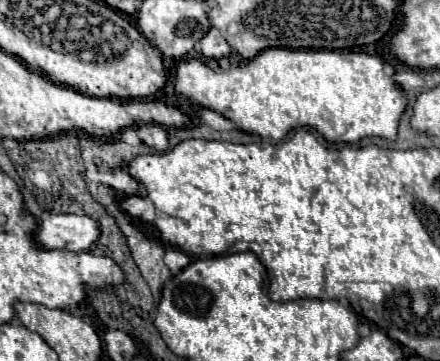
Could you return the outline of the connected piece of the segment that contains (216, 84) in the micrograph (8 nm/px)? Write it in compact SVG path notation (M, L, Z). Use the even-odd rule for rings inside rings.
M268 48L264 52L260 52L256 58L252 60L242 60L242 64L234 66L234 68L228 68L228 70L220 70L220 68L210 68L206 66L204 62L200 60L188 60L188 62L178 62L176 66L176 90L180 94L184 94L186 98L190 100L196 100L200 106L204 108L210 108L222 116L226 116L228 120L232 120L240 130L248 132L248 134L256 134L260 138L268 138L268 140L282 140L292 128L302 128L302 126L308 126L308 128L314 128L316 132L320 132L328 142L336 142L336 144L354 144L362 138L368 138L368 136L380 136L384 140L396 140L396 134L398 134L398 124L400 124L400 118L408 106L408 100L406 100L406 94L404 90L394 82L394 70L390 70L378 56L370 56L370 54L364 54L364 52L332 52L332 50L290 50L290 48Z

